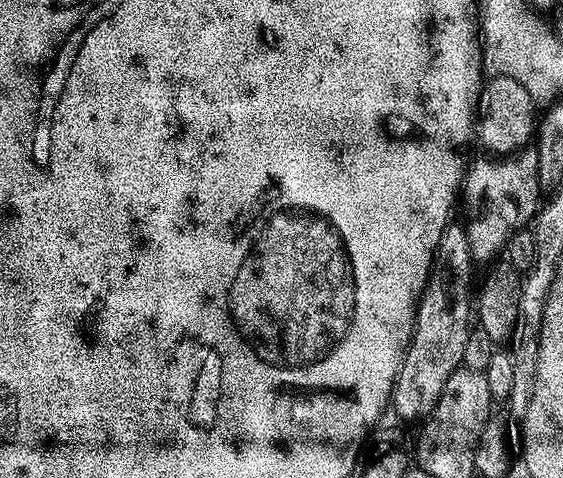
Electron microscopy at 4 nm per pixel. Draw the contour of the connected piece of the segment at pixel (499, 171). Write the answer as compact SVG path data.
M524 146L519 151L507 154L480 154L476 161L467 165L462 185L462 202L468 210L466 227L470 238L470 250L473 261L491 261L508 247L508 240L514 233L527 229L542 204L542 189L538 178L538 154L535 147Z

